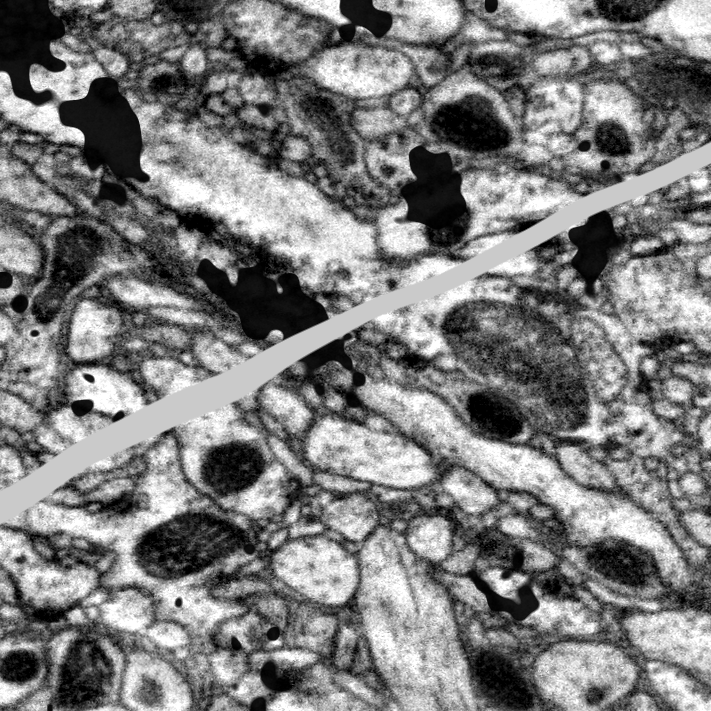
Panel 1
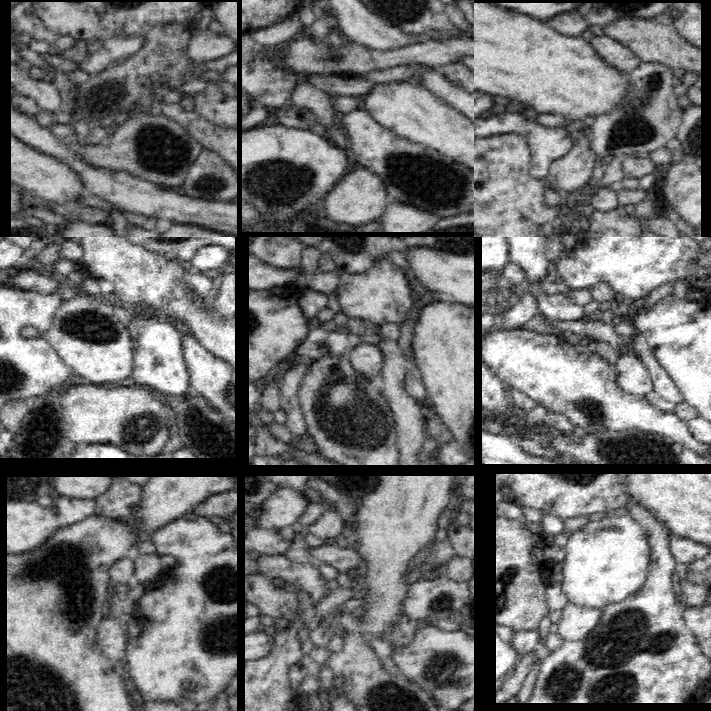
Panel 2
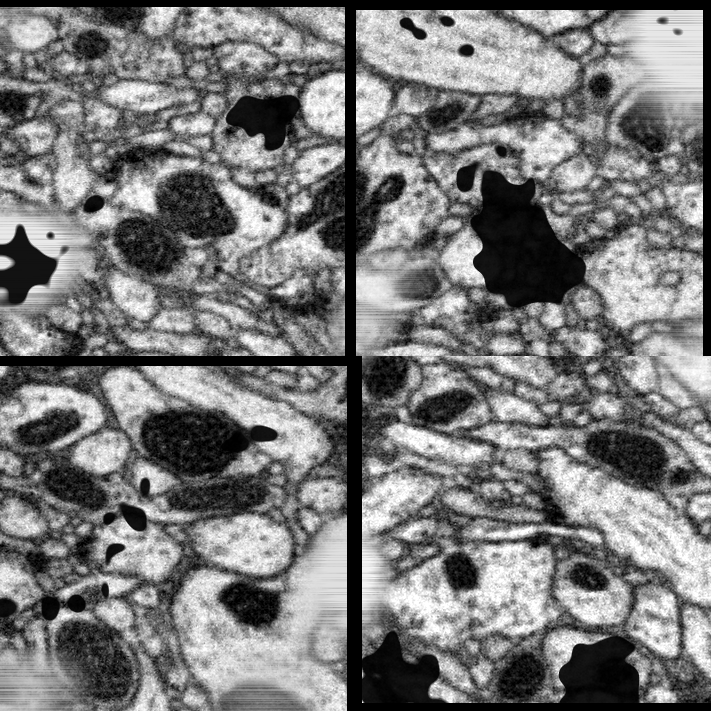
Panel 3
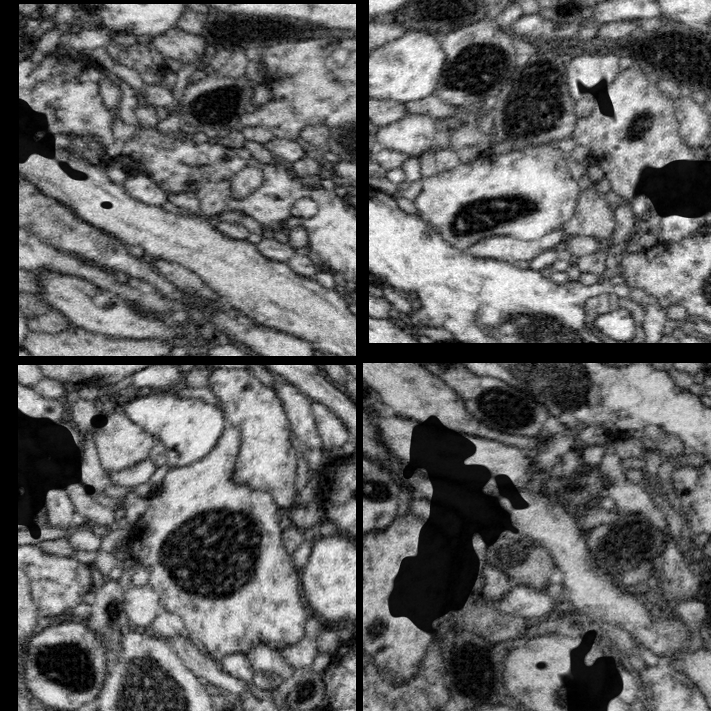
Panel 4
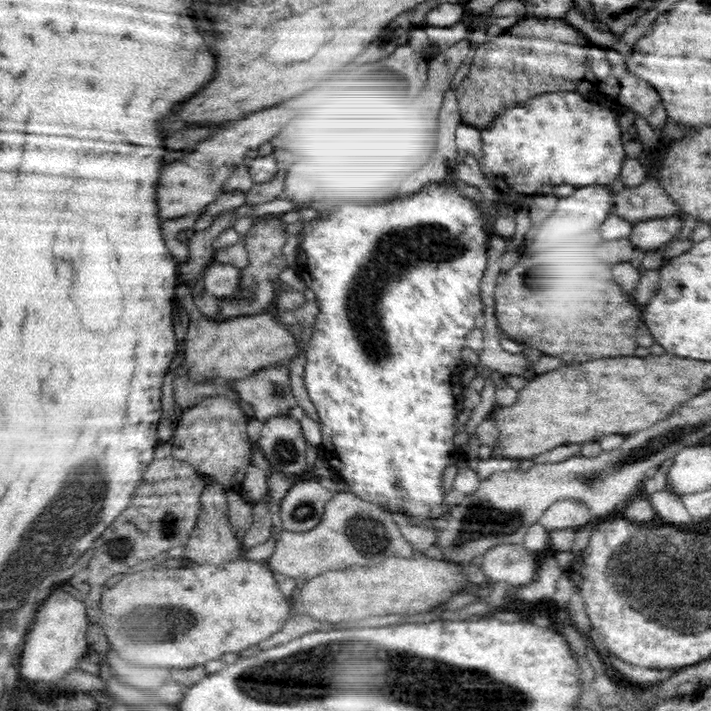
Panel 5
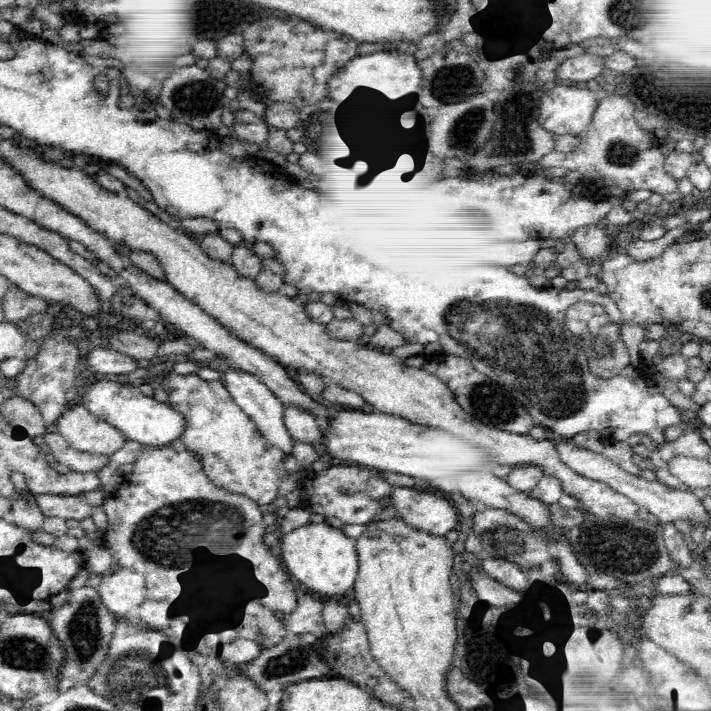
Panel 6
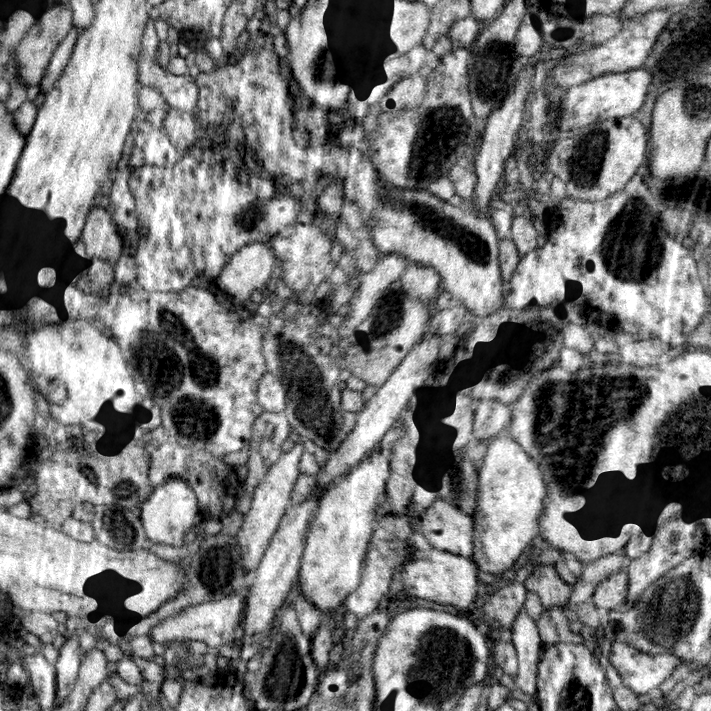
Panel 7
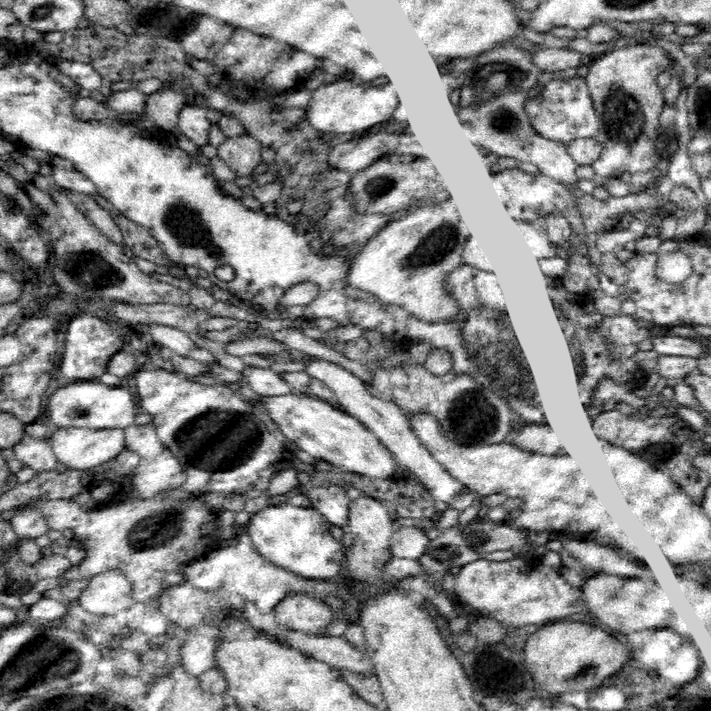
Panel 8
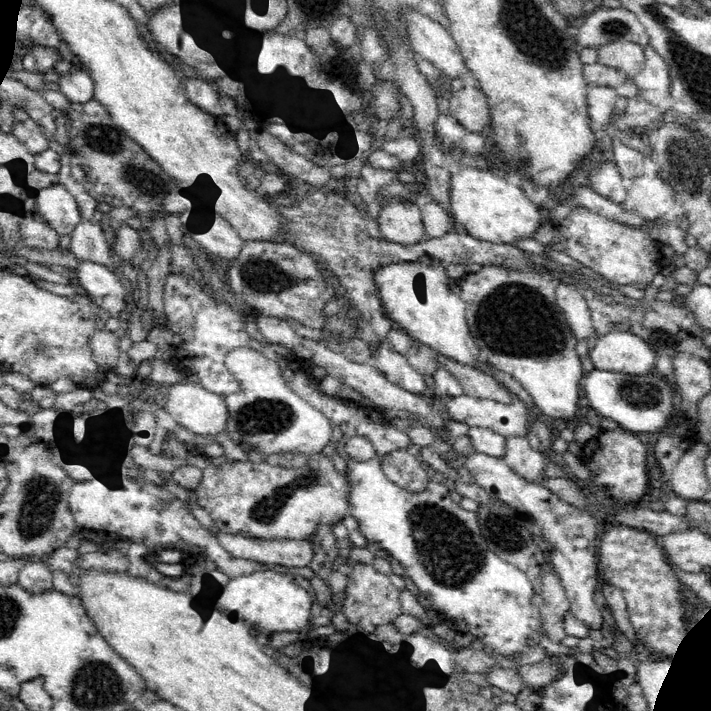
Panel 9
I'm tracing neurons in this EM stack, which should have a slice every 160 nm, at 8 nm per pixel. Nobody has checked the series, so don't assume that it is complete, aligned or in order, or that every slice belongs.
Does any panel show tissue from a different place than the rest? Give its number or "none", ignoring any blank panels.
5

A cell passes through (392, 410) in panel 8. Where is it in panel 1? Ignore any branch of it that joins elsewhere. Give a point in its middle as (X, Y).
(474, 496)

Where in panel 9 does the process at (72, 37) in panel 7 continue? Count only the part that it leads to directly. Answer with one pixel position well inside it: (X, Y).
(32, 517)

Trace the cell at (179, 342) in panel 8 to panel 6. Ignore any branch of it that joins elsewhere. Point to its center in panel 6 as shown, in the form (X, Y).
(249, 393)

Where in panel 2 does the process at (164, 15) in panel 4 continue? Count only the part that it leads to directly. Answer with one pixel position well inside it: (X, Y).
(283, 508)

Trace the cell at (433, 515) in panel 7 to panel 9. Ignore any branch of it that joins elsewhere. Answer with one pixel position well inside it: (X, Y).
(574, 304)

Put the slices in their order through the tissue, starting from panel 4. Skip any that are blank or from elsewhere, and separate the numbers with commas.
4, 6, 1, 8, 9, 3, 2, 7

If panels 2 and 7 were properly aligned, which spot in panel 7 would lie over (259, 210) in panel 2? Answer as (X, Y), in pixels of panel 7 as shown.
(465, 673)

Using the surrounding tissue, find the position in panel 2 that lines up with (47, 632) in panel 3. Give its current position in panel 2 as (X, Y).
(304, 376)

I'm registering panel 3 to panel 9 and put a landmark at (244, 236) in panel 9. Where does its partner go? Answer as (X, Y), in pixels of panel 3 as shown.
(505, 424)

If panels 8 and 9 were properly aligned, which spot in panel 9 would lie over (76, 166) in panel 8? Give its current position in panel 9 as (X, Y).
(546, 626)

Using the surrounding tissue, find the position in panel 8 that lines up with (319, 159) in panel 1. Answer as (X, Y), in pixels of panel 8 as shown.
(303, 195)

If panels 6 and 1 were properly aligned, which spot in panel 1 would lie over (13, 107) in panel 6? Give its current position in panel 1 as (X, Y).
(9, 98)

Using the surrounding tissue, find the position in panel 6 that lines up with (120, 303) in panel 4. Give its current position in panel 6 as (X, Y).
(105, 294)

